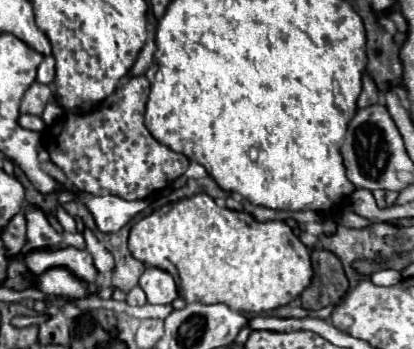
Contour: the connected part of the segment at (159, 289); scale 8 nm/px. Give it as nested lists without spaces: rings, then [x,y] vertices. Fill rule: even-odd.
[[[146,268],[140,276],[140,288],[146,292],[150,304],[170,304],[174,298],[178,298],[174,278],[160,268]]]

